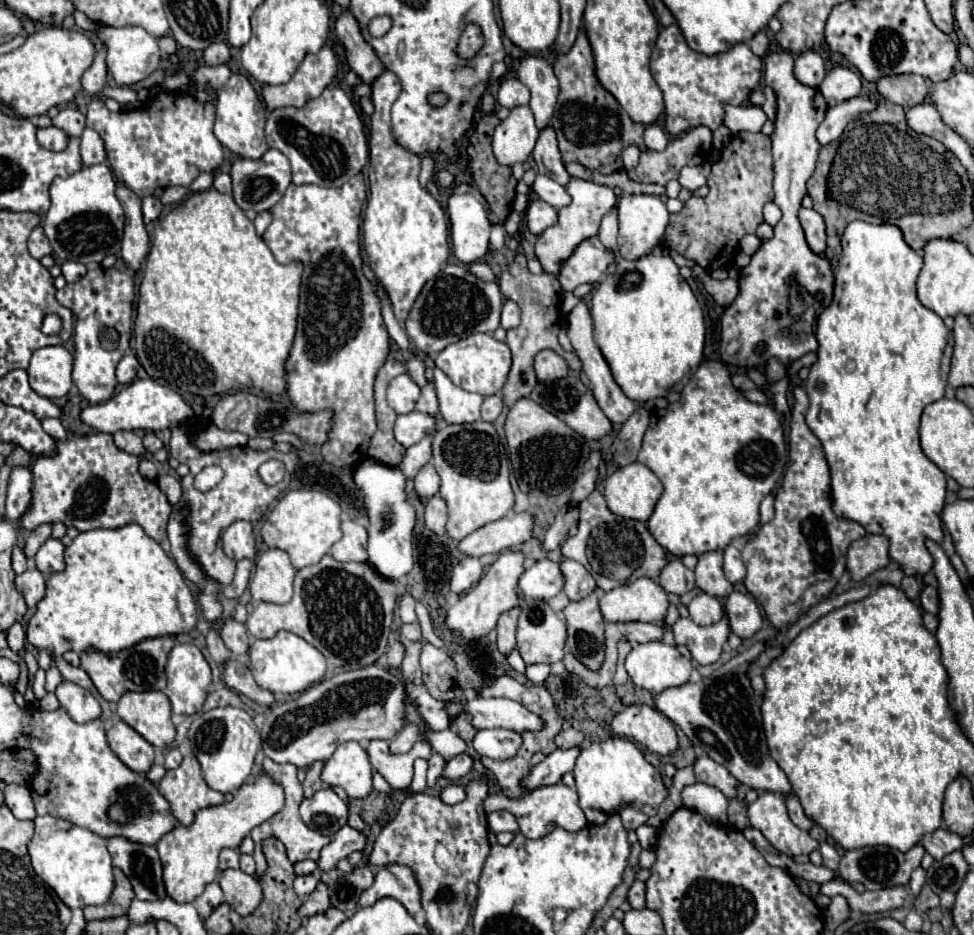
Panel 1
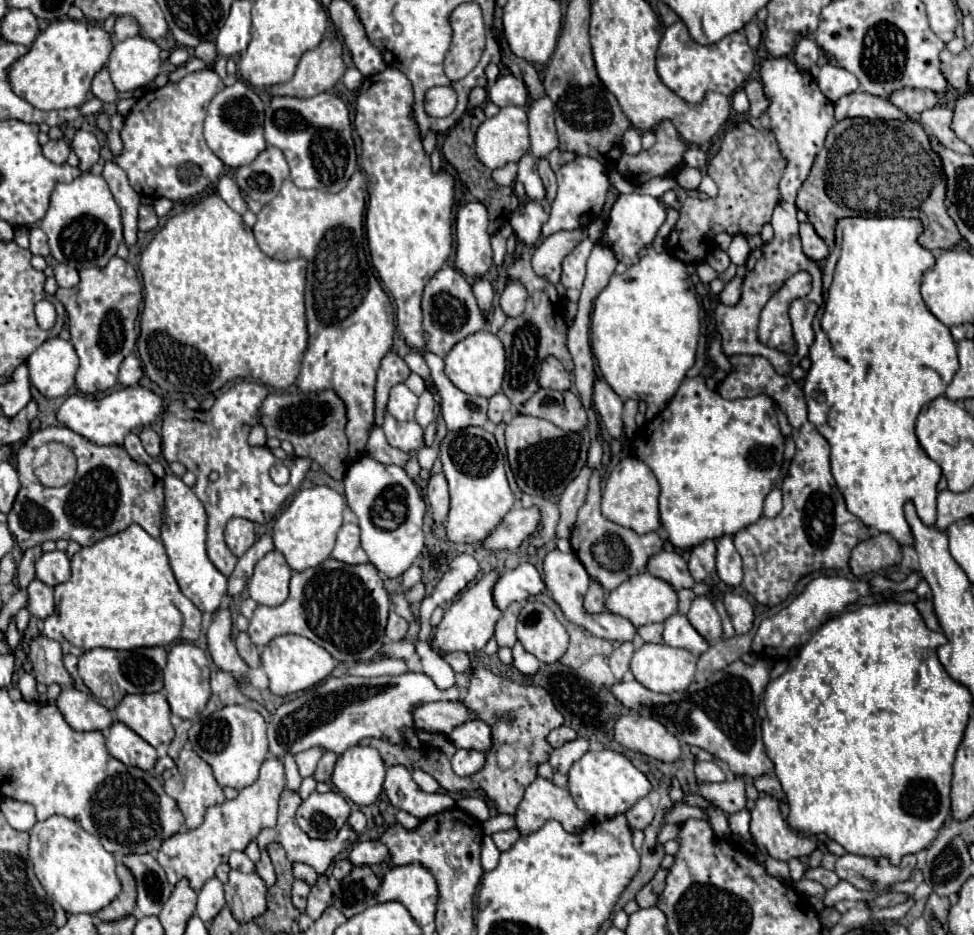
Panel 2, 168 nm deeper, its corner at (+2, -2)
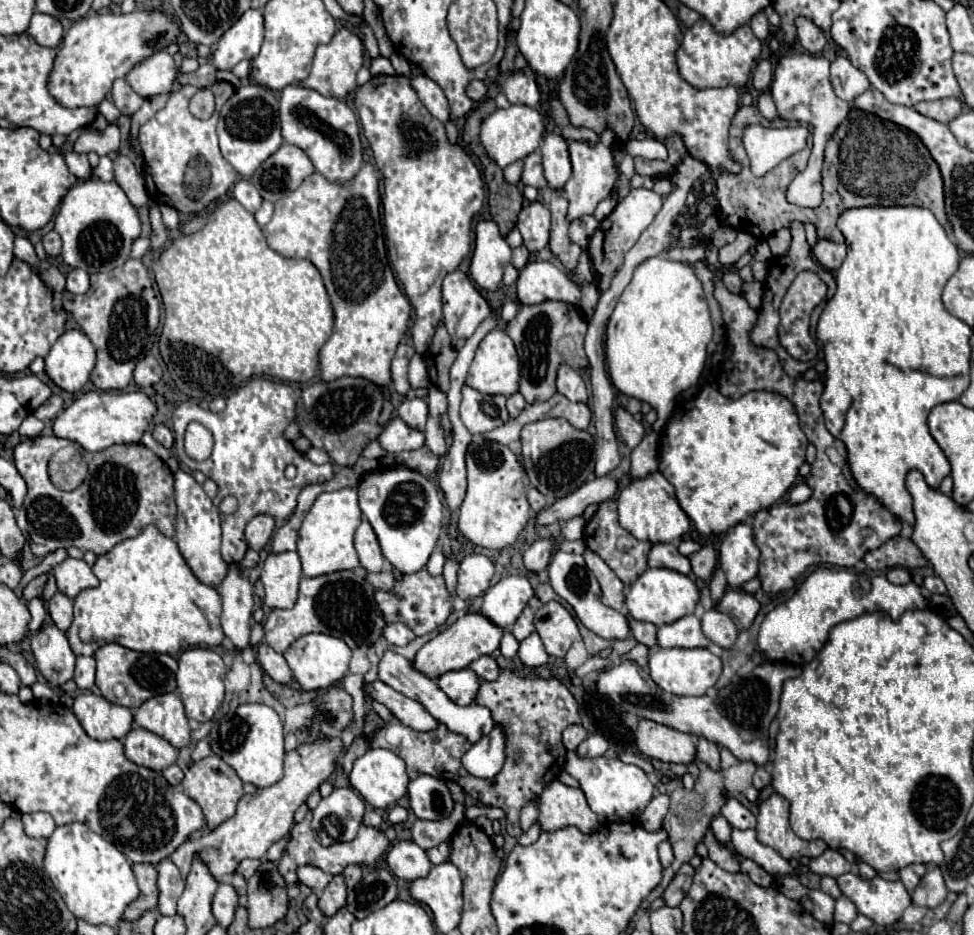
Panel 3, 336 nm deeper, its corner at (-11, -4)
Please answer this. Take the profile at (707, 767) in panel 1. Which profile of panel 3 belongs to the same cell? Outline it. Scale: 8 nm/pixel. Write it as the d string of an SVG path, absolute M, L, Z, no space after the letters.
M699 737L697 739L697 757L701 761L705 761L709 767L719 769L719 747L717 747L717 743L713 743L705 737Z

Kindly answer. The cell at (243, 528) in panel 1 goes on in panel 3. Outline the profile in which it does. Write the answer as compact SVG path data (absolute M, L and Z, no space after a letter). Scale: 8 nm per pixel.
M257 515L257 517L253 517L247 523L247 527L245 527L247 545L251 549L255 549L255 551L261 551L269 543L275 527L277 527L277 523L275 523L275 519L271 515Z

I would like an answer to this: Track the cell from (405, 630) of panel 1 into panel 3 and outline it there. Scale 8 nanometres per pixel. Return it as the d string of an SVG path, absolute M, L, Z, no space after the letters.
M389 623L385 629L383 629L383 639L389 643L389 645L395 645L395 647L403 647L407 643L411 643L415 639L413 631L409 631L409 627L405 627L403 623Z

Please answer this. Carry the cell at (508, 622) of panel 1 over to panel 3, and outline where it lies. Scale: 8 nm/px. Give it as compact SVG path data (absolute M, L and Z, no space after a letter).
M533 597L529 603L527 603L527 607L525 607L525 611L519 615L519 619L515 621L515 625L511 627L511 633L515 635L515 639L517 641L521 641L521 639L525 639L527 635L531 635L533 631L535 631L535 625L533 625L533 615L535 615L535 611L537 611L537 607L539 607L541 603L539 603L539 599L537 597Z

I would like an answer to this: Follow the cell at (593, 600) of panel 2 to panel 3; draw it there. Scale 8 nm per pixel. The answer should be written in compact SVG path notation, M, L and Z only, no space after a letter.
M585 549L583 553L587 567L595 573L601 591L603 591L603 603L615 611L623 611L625 607L625 585L621 583L621 579L607 567L607 563L595 555L591 549Z

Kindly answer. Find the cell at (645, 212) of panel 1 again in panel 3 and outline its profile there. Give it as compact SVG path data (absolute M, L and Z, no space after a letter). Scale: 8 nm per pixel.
M631 189L629 195L617 203L617 207L611 211L611 215L607 215L599 223L599 229L603 231L603 249L599 249L599 243L593 243L593 237L589 239L589 245L587 245L587 253L591 257L593 273L597 277L599 293L609 289L611 279L617 275L617 271L623 265L623 255L637 243L639 235L655 219L655 215L659 213L661 205L663 205L663 197L657 195L655 191L651 191L651 189Z

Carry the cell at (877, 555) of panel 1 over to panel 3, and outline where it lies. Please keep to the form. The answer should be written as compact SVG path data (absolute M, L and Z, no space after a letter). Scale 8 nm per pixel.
M891 537L879 549L869 551L863 557L863 561L873 571L887 571L891 567L917 569L927 565L927 559L917 549L917 545L911 539L903 539L903 537Z

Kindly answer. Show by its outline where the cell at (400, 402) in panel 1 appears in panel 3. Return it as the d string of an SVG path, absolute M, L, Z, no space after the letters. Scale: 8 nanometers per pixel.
M405 399L399 409L397 409L397 415L411 427L411 429L417 429L417 431L423 431L425 429L425 421L427 421L427 415L429 415L429 409L427 409L427 403L423 399Z

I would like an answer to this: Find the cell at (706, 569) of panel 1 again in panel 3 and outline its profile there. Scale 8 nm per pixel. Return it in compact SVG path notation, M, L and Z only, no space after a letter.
M709 545L701 547L697 553L691 553L687 559L691 563L693 575L701 577L701 579L709 579L713 575L713 571L715 571L715 565L717 565L717 553Z

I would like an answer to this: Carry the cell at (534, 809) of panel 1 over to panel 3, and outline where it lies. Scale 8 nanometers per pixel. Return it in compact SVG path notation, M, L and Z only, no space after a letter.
M553 781L541 793L539 825L543 827L543 831L557 831L571 825L579 831L593 833L599 827L599 817L589 809L581 789Z

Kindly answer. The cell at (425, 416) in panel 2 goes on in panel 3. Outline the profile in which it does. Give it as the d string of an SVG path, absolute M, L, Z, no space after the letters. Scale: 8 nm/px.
M431 387L427 395L427 405L429 405L429 415L439 417L447 411L447 395L443 391L437 391L437 387Z

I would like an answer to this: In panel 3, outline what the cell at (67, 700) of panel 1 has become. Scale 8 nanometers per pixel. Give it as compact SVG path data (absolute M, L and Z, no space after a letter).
M81 693L75 697L73 713L81 721L89 737L107 741L107 739L125 739L133 725L133 715L127 707L109 703L101 695Z

